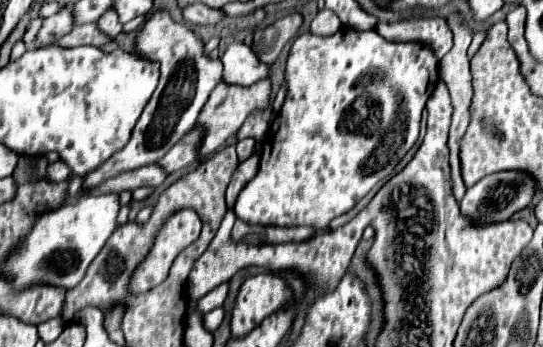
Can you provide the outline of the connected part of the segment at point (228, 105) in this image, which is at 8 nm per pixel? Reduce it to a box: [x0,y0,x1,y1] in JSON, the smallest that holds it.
[199,79,271,157]

